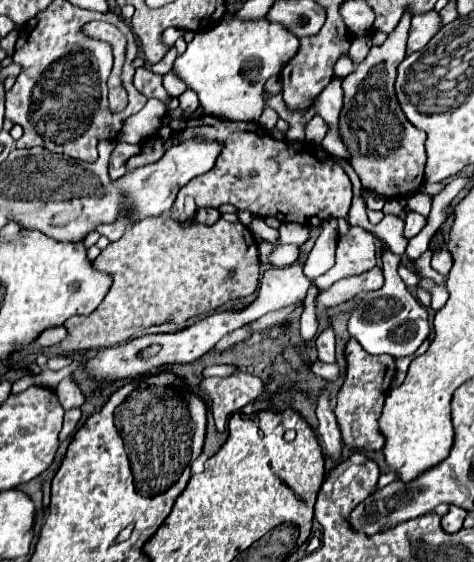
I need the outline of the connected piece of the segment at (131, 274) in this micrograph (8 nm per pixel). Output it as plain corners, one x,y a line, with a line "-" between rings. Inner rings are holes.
159,215
135,223
127,229
123,239
109,243
109,247
105,247
93,261
95,269
109,271
113,275
111,291
89,317
71,317
63,323
67,337
59,343
59,347
69,353
113,347
139,337
137,333
151,327
183,325
189,319
195,319
195,315
209,315
231,301
249,297
259,285
259,249
253,239
255,237
245,225
229,223
225,219
219,219
213,225
201,225
195,221
179,223
173,217

